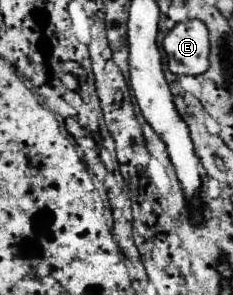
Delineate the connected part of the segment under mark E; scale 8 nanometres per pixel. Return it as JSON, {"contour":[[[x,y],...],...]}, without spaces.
{"contour":[[[186,20],[176,24],[162,42],[172,74],[202,74],[208,70],[210,42],[204,22]]]}

